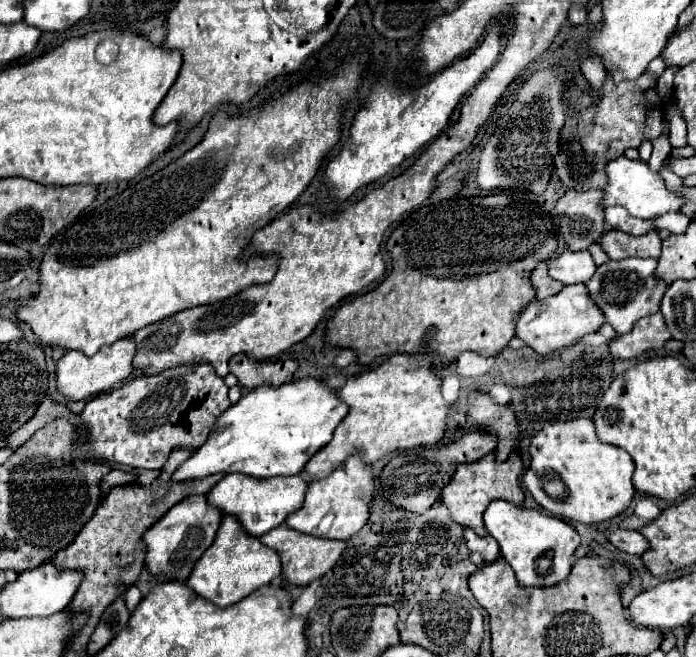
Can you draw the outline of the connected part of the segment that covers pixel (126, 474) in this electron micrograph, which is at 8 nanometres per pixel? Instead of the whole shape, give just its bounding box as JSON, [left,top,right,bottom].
[101,470,139,494]

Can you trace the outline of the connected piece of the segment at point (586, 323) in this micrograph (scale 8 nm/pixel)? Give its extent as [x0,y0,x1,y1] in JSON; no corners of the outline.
[517,284,605,354]

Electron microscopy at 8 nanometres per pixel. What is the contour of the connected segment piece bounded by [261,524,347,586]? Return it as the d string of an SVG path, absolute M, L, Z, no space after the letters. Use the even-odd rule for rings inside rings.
M281 524L271 532L263 534L261 542L279 552L281 564L283 564L283 576L287 578L289 584L297 584L297 586L307 586L315 578L329 572L339 560L341 552L347 548L347 542L343 540L321 540L315 536L305 536L303 532L293 532L287 524Z

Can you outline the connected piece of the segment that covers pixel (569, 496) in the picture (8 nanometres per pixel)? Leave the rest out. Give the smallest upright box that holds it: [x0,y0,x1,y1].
[523,418,635,524]

